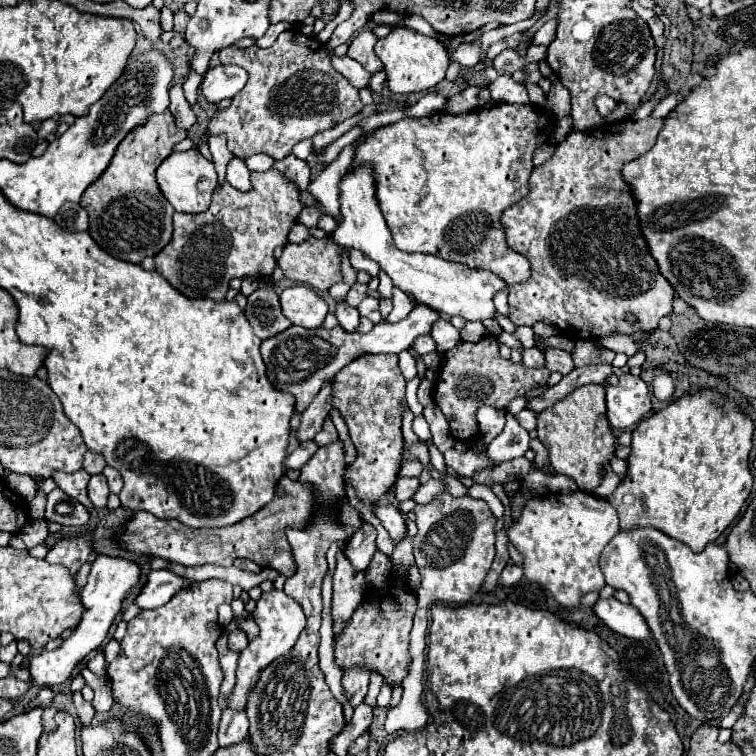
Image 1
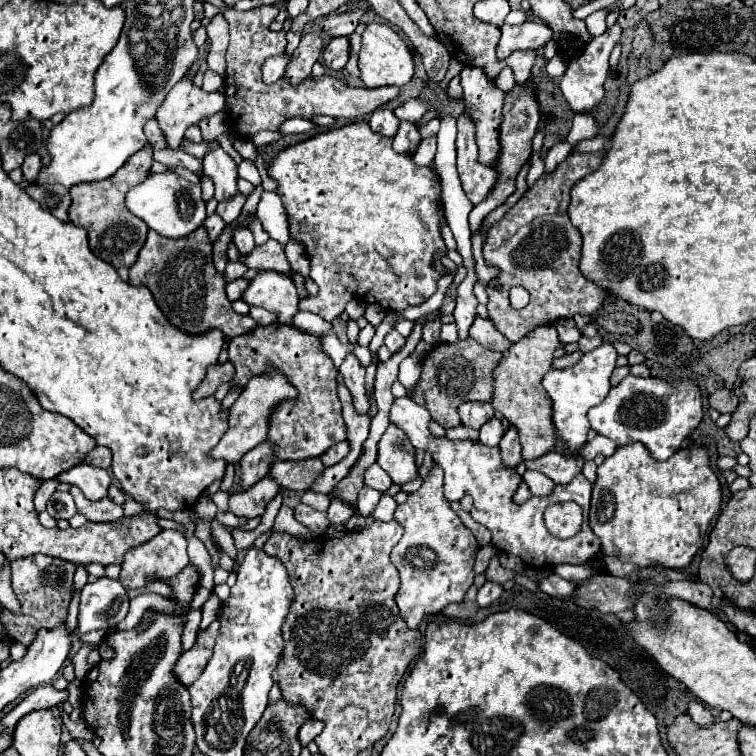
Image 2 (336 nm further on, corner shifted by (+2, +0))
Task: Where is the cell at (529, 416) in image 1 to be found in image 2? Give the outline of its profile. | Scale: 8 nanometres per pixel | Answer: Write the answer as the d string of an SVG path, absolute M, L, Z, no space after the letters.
M490 419L488 423L484 423L484 427L480 427L480 441L488 447L494 447L500 443L500 439L504 437L504 425L500 419Z

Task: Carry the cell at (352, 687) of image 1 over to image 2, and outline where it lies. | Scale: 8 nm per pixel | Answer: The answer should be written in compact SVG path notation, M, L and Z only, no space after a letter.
M308 719L302 727L300 727L300 743L308 745L310 741L316 739L316 735L320 735L320 731L324 729L324 723L320 723L318 719Z

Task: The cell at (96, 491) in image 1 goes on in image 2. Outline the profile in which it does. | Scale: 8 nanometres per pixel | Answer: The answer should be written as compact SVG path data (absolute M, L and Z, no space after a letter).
M80 463L78 467L72 467L68 471L64 471L58 477L60 483L70 483L82 489L82 493L86 495L86 499L90 501L100 501L106 497L108 487L110 487L110 475L106 469L98 469L98 467L90 467L88 463Z

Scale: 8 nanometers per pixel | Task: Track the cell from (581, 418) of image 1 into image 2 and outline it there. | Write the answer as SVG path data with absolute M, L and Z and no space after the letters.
M542 325L530 331L524 339L514 343L508 353L504 355L502 363L496 367L494 375L494 399L492 407L502 413L512 425L518 427L520 443L522 443L522 457L538 459L546 453L550 453L556 447L556 427L552 427L552 399L548 399L548 393L542 387L544 375L554 369L554 351L564 349L566 353L578 351L578 343L562 345L558 339L558 331L552 325Z

